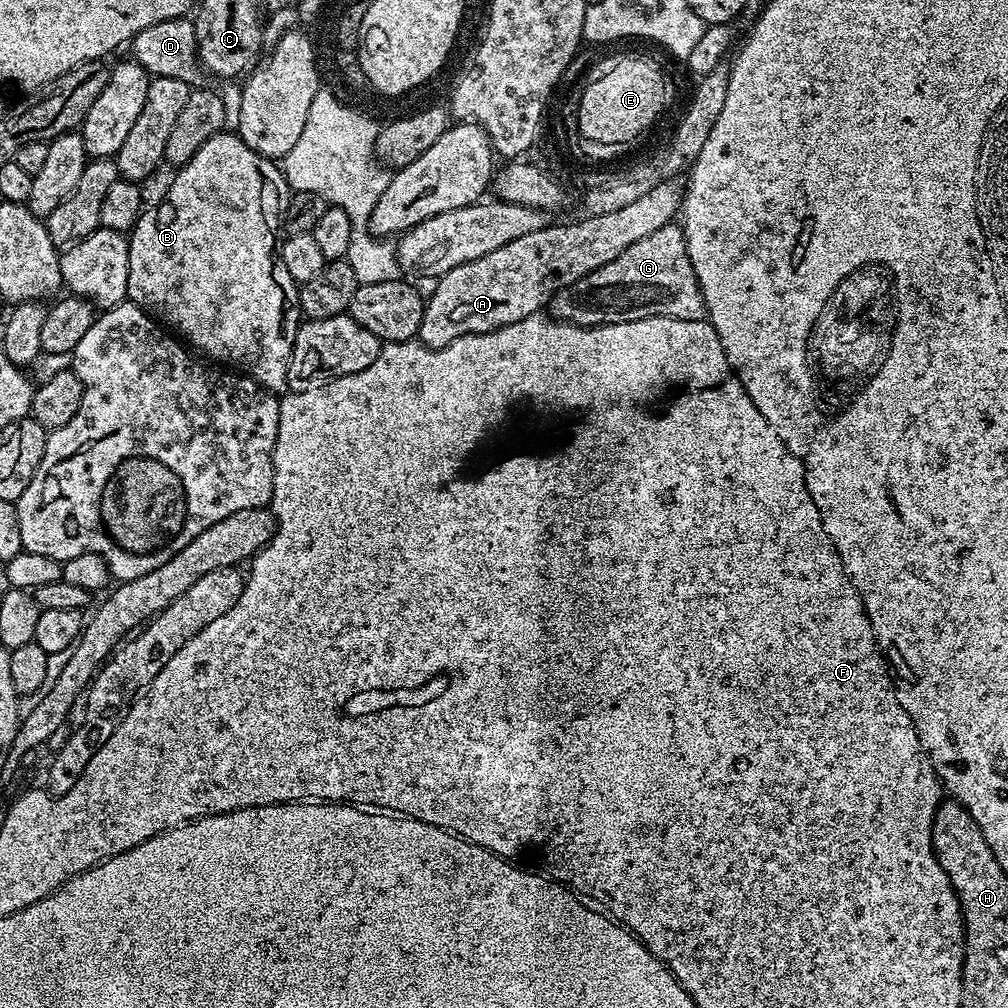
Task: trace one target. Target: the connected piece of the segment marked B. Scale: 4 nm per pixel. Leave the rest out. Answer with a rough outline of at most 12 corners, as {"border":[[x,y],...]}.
{"border":[[215,132],[128,236],[128,300],[273,394],[285,178]]}

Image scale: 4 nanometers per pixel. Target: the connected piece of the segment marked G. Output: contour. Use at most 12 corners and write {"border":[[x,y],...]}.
{"border":[[676,222],[550,301],[583,328],[708,314]]}

